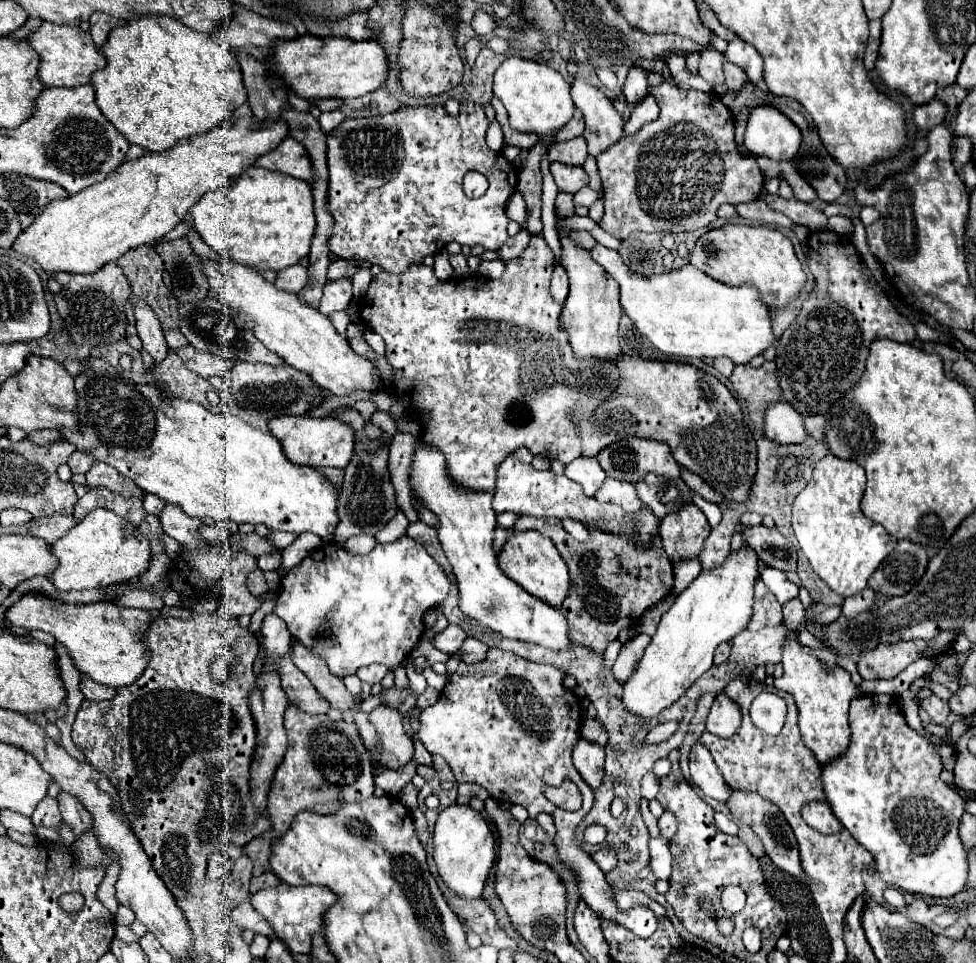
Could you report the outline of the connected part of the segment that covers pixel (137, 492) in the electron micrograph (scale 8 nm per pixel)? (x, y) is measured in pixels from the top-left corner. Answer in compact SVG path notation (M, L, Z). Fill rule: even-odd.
M95 461L91 471L85 475L87 477L87 487L105 487L117 495L123 495L127 499L145 499L145 491L141 491L131 479L125 479L121 473L117 473L113 467Z

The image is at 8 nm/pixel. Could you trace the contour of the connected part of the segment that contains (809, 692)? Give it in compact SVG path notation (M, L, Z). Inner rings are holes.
M799 599L783 607L783 625L787 629L787 637L783 641L783 661L781 661L783 677L775 679L775 687L795 697L795 703L799 709L799 729L801 729L803 743L815 753L817 761L823 765L833 755L837 753L841 755L841 751L845 751L845 747L849 745L851 731L847 723L847 711L849 711L851 699L857 695L857 687L845 669L829 667L823 661L803 651L799 633L807 623L809 623L807 611Z

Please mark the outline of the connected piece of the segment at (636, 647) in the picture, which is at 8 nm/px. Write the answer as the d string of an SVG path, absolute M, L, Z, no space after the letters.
M641 633L641 635L637 635L637 637L629 639L629 641L621 647L619 657L617 657L617 661L615 661L613 669L611 669L617 681L623 683L625 679L629 679L629 673L633 671L637 659L641 657L641 651L645 651L645 647L649 645L649 639L651 639L649 635Z

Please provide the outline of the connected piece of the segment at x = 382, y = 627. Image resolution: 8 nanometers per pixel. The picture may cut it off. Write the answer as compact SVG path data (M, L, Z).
M407 535L393 543L377 543L367 555L353 555L343 545L331 541L321 545L313 555L305 557L283 575L273 613L287 623L287 629L295 641L327 661L333 675L345 677L353 675L363 665L401 665L425 631L425 611L441 605L447 599L451 585L453 583L445 575L443 567L425 551L421 543Z

